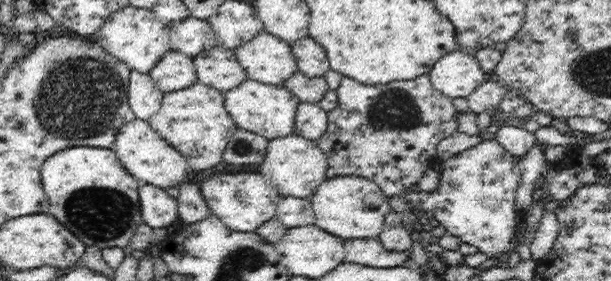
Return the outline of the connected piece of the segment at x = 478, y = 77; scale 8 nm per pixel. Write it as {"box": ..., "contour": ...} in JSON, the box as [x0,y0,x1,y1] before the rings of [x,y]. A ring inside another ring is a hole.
{"box":[428,50,486,98],"contour":[[[460,50],[442,56],[428,75],[436,90],[452,98],[467,98],[486,82],[479,60]]]}

